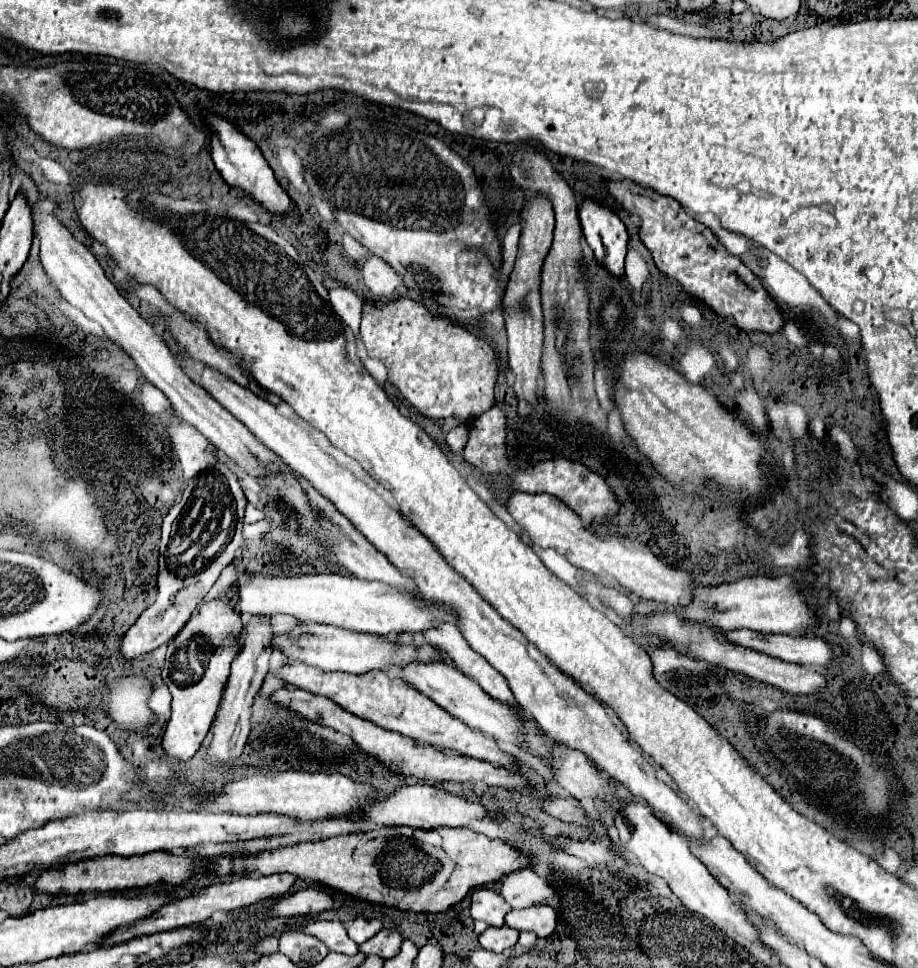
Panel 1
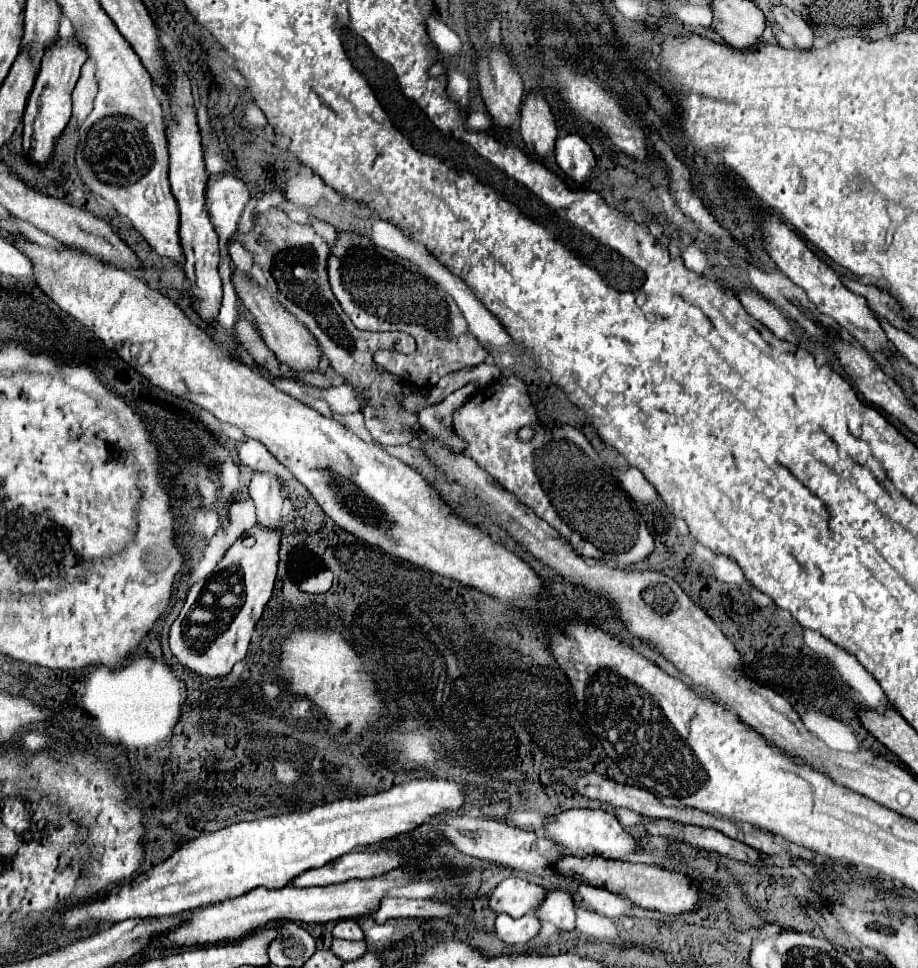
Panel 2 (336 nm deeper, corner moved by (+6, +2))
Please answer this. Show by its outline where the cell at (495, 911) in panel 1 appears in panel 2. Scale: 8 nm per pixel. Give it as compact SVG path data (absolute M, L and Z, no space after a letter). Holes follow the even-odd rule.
M509 877L497 885L495 893L489 899L489 905L497 913L521 917L525 913L535 911L547 893L549 889L543 885L531 883L521 877Z

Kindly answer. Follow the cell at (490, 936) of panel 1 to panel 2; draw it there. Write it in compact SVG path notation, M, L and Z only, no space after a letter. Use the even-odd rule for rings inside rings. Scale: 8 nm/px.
M499 913L495 921L495 931L499 939L503 939L505 943L527 943L539 933L539 929L541 929L541 921L535 917L535 913L527 913L519 919Z

